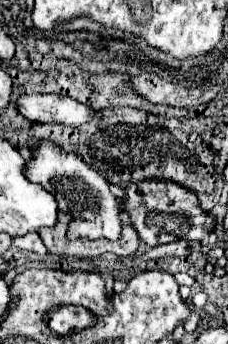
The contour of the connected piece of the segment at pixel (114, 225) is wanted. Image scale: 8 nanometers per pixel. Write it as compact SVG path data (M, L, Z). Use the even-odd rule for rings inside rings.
M40 139L40 143L30 149L30 159L26 161L26 177L32 183L46 187L46 191L54 195L58 207L74 215L74 221L68 229L70 239L106 237L110 241L116 241L120 237L120 201L110 193L106 179L102 179L98 171L86 167L86 163L72 151L64 151L62 147Z

